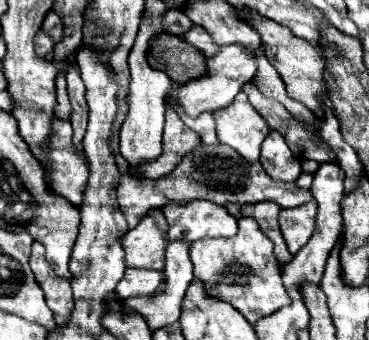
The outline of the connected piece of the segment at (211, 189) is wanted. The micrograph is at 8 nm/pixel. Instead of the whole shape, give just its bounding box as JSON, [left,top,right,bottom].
[118,144,312,228]

